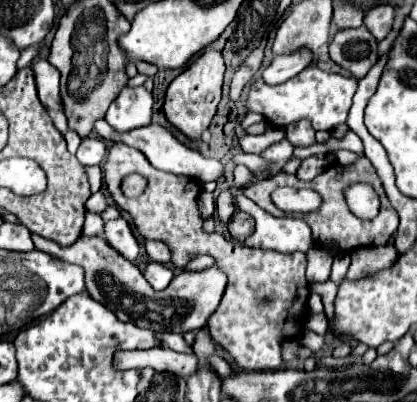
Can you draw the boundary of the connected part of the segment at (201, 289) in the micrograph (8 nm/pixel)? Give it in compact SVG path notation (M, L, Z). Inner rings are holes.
M81 234L79 240L69 248L61 248L59 244L39 236L33 236L33 242L37 250L43 250L71 264L79 264L85 270L85 288L89 296L111 308L111 312L115 312L119 320L137 324L141 328L149 328L153 332L185 334L201 330L211 318L211 314L217 310L227 286L225 272L221 268L211 266L201 272L183 270L163 292L155 292L151 284L145 280L145 276L139 272L139 268L127 258L119 256L119 252L115 252L115 248L111 248L103 236Z

